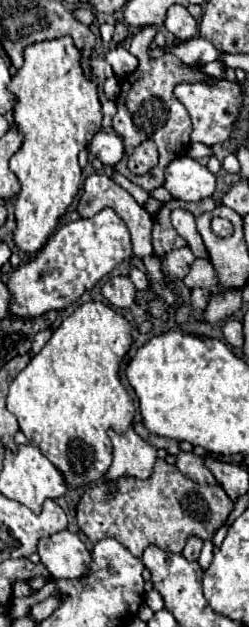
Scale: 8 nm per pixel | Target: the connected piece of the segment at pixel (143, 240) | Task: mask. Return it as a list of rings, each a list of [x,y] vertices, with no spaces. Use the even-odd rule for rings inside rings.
[[[93,174],[85,180],[85,186],[83,186],[83,196],[79,200],[79,214],[83,218],[89,218],[93,214],[97,214],[99,210],[111,206],[127,224],[129,232],[131,232],[131,244],[133,244],[133,254],[137,258],[147,258],[147,256],[153,256],[153,244],[151,244],[151,230],[153,230],[153,218],[151,214],[147,214],[135,200],[133,196],[123,190],[119,184],[115,184],[111,178],[107,178],[105,174]]]

